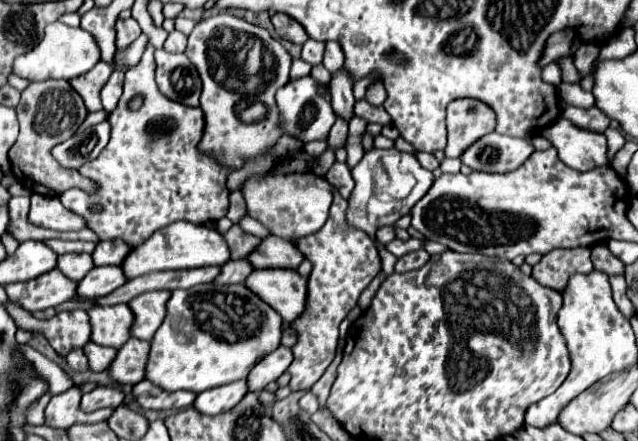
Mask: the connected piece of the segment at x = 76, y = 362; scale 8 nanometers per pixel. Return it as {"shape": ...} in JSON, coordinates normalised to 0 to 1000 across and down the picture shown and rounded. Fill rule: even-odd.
{"shape":[[[111,791],[108,805],[105,805],[105,828],[114,841],[136,841],[139,828],[136,828],[136,810],[133,810],[130,791]]]}

